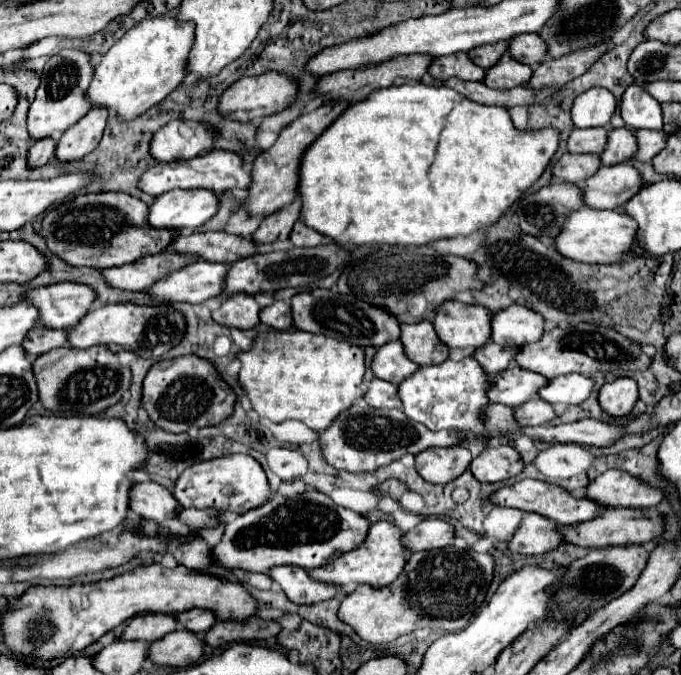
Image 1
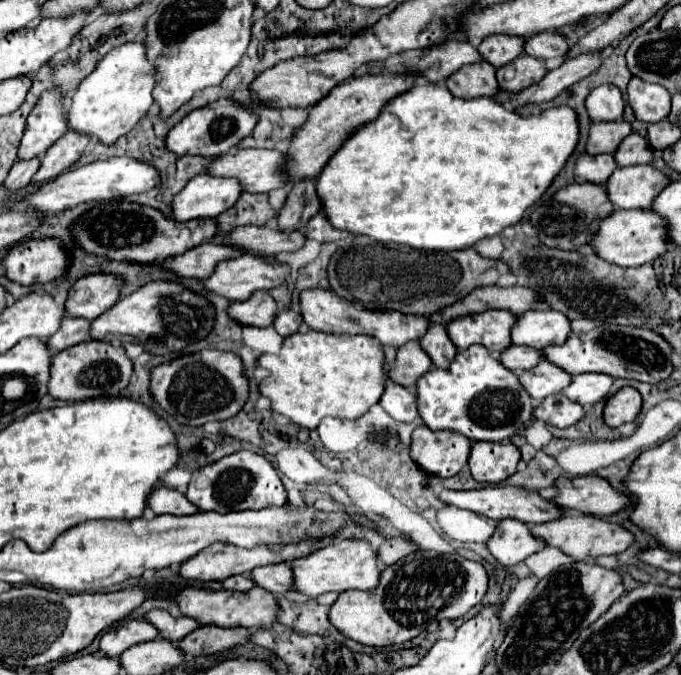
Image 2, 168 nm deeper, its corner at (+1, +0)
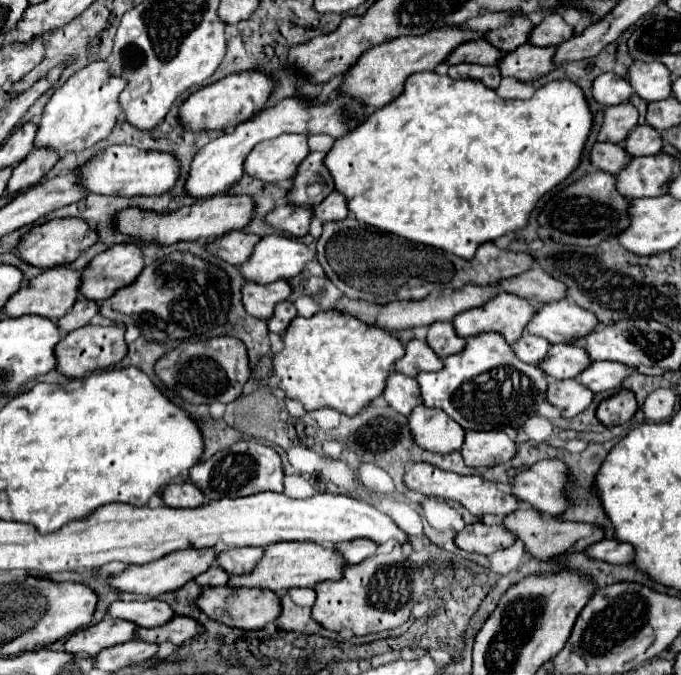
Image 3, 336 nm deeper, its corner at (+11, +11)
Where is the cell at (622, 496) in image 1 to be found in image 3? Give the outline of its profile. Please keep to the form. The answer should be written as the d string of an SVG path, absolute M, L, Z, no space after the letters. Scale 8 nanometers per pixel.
M542 460L532 468L526 468L514 476L512 494L530 504L534 510L550 516L558 516L566 510L564 484L568 480L566 466L560 460Z

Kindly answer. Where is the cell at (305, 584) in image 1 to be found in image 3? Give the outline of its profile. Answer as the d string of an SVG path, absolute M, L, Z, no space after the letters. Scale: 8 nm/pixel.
M230 548L216 556L216 564L228 574L246 574L262 558L262 548Z

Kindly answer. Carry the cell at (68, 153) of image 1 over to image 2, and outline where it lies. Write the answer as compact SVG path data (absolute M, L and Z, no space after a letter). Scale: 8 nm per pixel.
M68 129L66 135L62 135L48 151L46 157L42 157L42 165L32 181L46 183L60 173L64 173L74 161L80 159L86 145L90 143L90 135L82 135L74 129Z

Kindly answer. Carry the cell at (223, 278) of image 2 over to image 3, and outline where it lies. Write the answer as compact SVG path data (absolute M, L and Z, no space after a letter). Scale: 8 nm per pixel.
M282 232L264 236L256 244L254 254L246 264L240 266L240 272L250 282L270 284L280 278L294 278L304 272L306 264L314 260L314 254L298 238L286 236Z

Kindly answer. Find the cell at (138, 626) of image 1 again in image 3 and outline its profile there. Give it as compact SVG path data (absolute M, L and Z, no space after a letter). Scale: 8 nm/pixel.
M106 616L102 622L80 628L74 632L66 642L64 650L72 654L82 654L82 656L96 656L104 648L110 648L114 644L124 644L134 638L136 626L128 620L118 620Z

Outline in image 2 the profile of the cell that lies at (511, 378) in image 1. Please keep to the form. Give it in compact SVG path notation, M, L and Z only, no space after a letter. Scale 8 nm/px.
M542 361L542 363L538 363L538 367L534 367L530 371L522 371L518 375L518 381L522 383L522 387L526 387L526 391L532 399L540 401L548 395L560 393L570 383L570 375L556 365Z

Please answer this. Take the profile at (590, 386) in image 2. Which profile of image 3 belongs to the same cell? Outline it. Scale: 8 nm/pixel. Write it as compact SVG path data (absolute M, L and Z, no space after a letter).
M594 362L592 368L580 374L580 382L588 386L592 392L616 390L622 386L624 378L632 374L632 368L620 362Z

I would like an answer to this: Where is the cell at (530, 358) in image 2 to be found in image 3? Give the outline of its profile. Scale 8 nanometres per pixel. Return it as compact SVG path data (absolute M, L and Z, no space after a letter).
M524 334L516 344L512 344L516 356L528 364L538 364L540 360L544 360L544 356L548 354L548 348L552 344L544 338L532 336L532 334Z

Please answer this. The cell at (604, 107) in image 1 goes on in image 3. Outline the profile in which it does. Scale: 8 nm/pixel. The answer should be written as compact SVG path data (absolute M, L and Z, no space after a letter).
M606 72L594 80L592 94L602 106L614 106L614 104L628 102L634 92L626 78L618 76L614 72Z

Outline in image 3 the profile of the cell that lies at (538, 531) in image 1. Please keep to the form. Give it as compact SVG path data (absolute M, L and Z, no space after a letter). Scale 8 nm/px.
M482 522L464 526L462 532L458 532L454 536L454 544L470 554L484 554L490 556L496 550L508 548L510 544L514 544L516 538L512 532L508 532L502 526L488 526Z

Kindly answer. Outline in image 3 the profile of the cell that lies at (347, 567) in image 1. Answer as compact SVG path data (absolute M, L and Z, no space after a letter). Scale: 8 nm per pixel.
M280 542L264 548L262 560L256 568L244 576L230 576L230 588L264 588L264 590L284 590L294 586L316 586L324 580L340 580L344 570L344 558L334 548L324 548L312 542Z

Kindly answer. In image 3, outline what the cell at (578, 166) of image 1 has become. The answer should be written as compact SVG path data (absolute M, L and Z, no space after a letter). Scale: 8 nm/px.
M596 144L592 148L592 164L604 172L610 172L610 174L618 174L628 162L630 162L630 156L628 152L620 146L620 144Z

